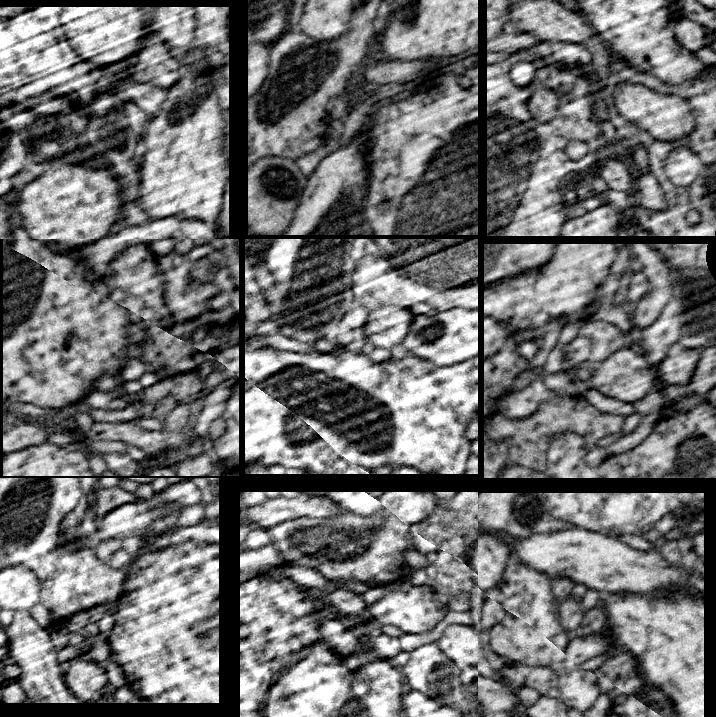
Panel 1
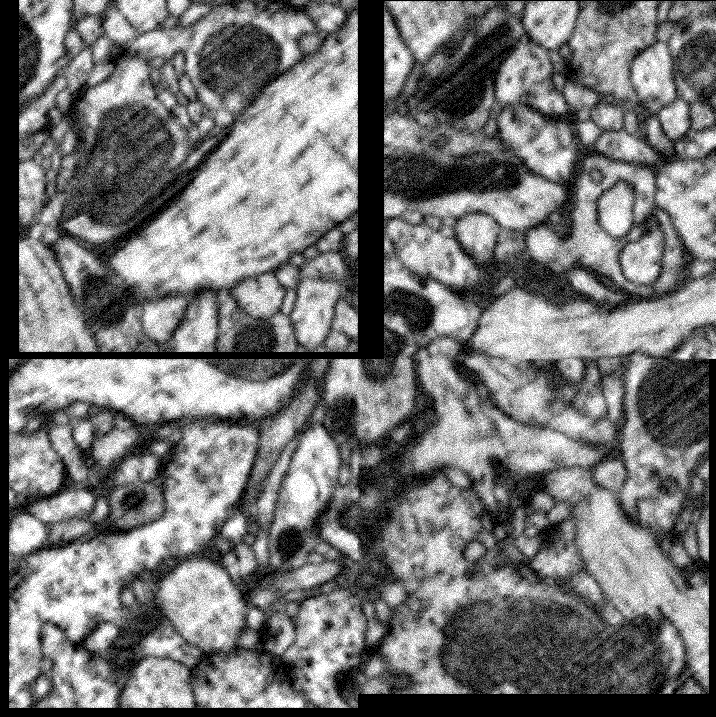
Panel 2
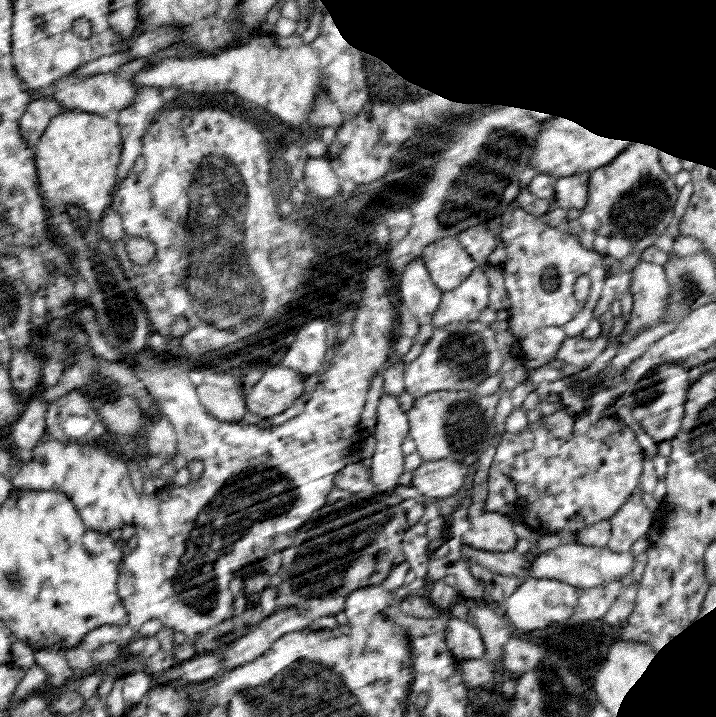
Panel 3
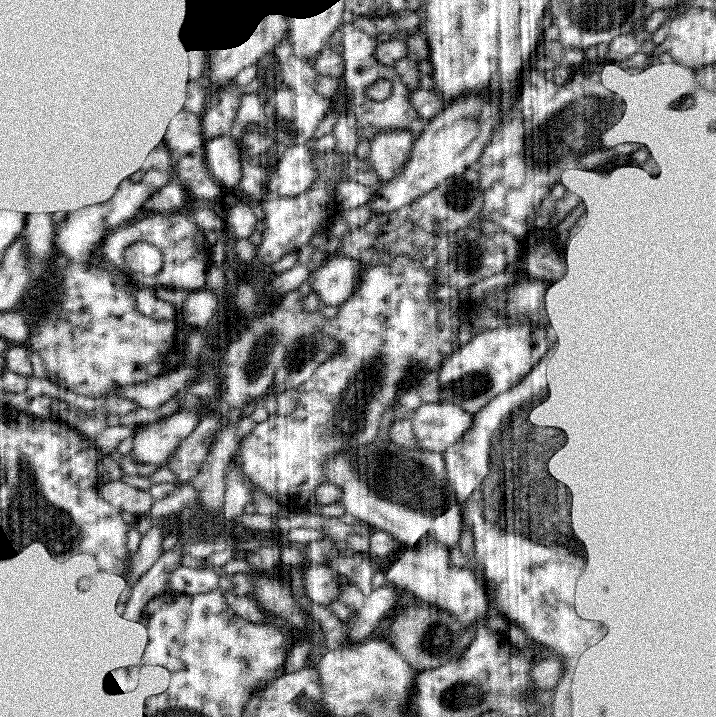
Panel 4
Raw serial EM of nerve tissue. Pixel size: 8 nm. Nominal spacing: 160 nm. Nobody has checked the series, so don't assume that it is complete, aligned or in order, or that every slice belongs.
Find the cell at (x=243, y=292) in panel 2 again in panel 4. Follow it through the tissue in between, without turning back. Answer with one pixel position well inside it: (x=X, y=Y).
(x=388, y=154)

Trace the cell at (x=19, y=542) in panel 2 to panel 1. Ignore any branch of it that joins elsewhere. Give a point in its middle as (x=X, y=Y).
(x=174, y=22)

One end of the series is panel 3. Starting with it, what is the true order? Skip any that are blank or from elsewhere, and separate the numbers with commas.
3, 1, 4, 2

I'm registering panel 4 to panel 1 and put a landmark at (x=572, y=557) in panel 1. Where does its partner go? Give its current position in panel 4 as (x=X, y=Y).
(x=465, y=121)

